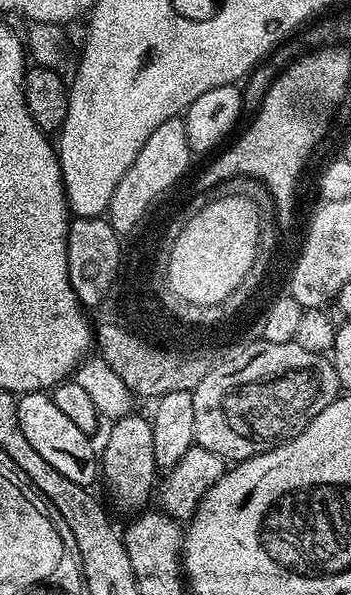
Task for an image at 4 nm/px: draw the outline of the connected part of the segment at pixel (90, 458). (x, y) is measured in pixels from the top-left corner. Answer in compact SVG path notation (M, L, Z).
M29 391L19 396L19 420L22 421L22 433L26 433L26 441L42 453L42 461L50 461L62 477L70 477L78 485L91 488L92 482L98 479L98 455L92 452L92 443L89 436L78 425L58 409L52 400L51 394L43 391Z

